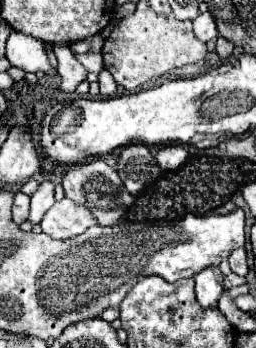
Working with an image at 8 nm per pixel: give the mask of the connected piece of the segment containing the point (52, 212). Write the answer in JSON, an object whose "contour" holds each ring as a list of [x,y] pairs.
{"contour":[[[63,198],[61,202],[55,202],[47,214],[41,220],[41,230],[45,234],[49,234],[51,238],[73,238],[77,234],[83,234],[87,228],[95,226],[97,220],[95,216],[89,212],[89,208]]]}

